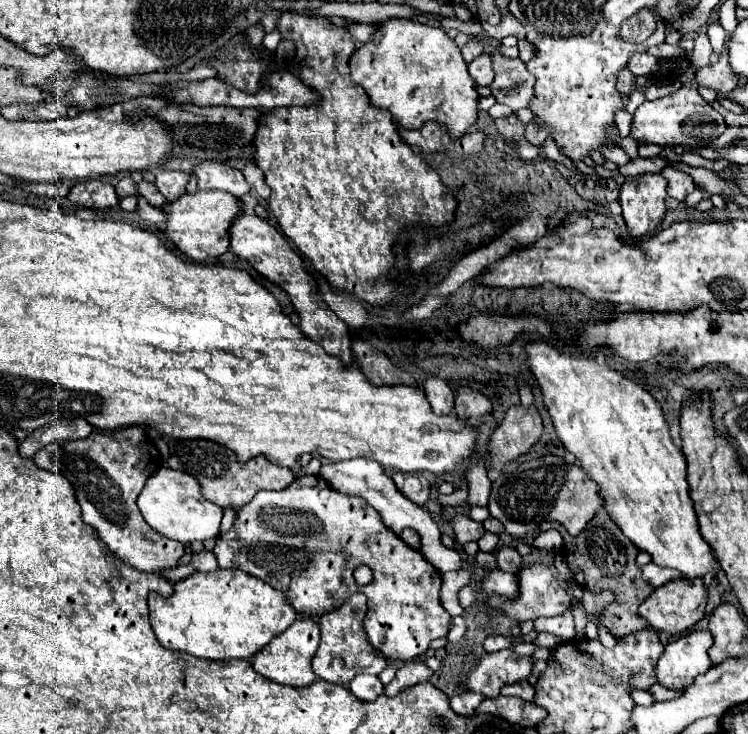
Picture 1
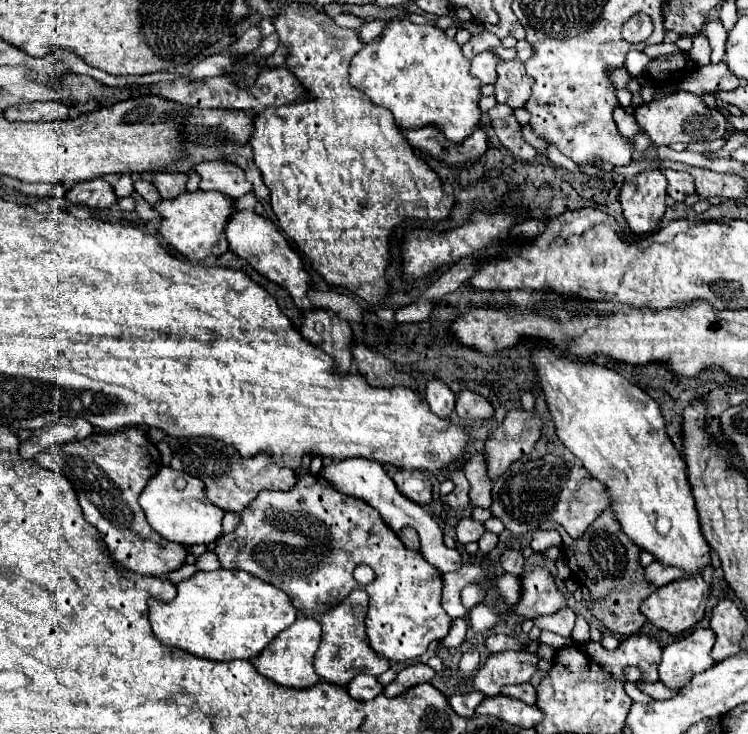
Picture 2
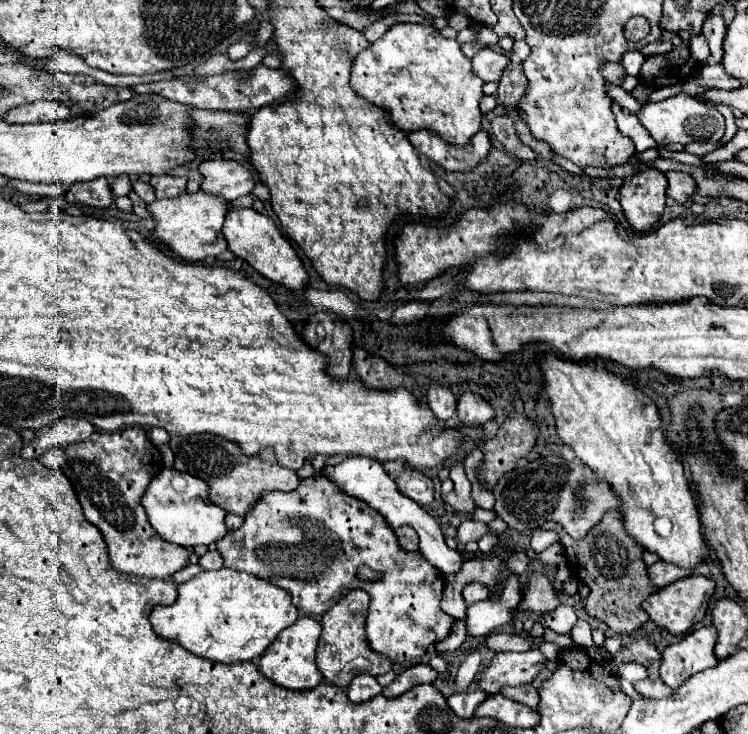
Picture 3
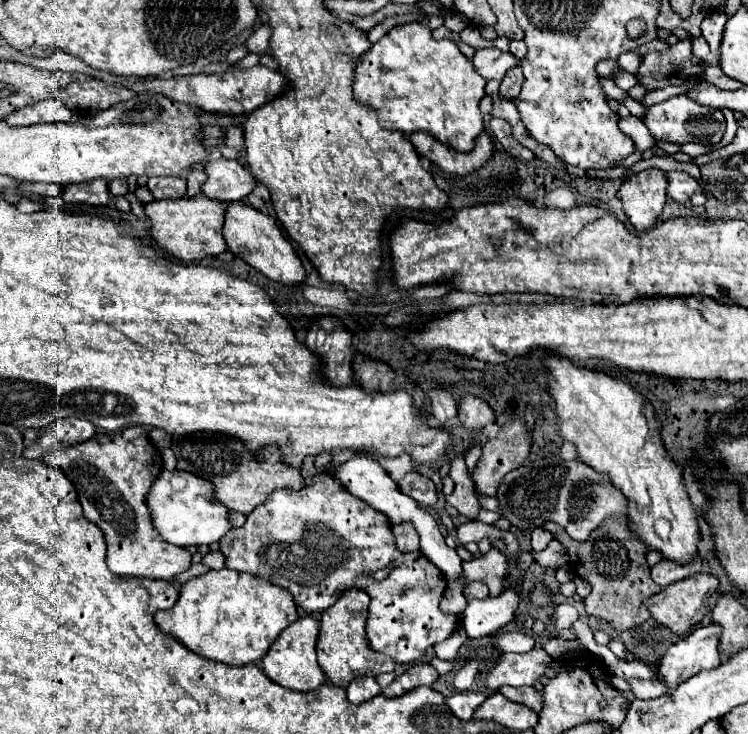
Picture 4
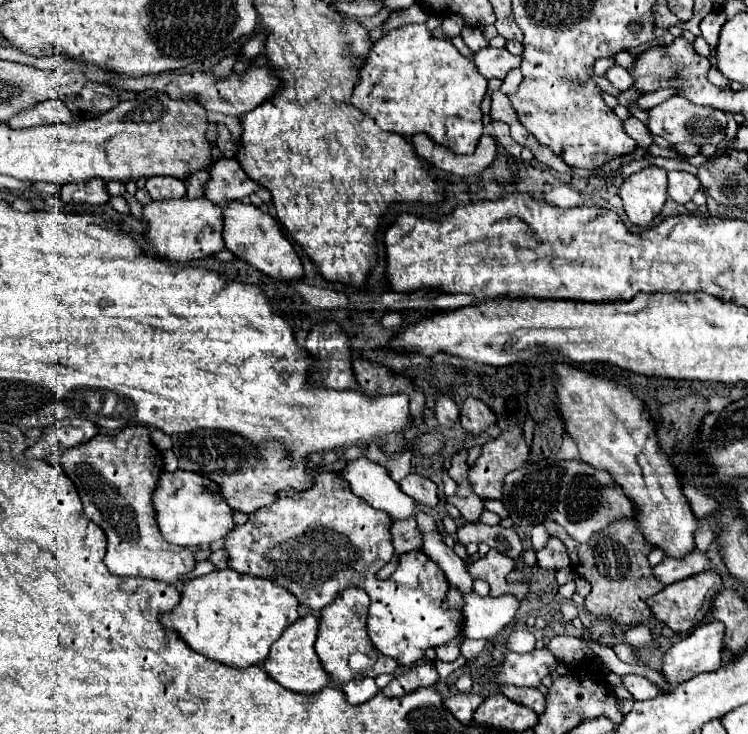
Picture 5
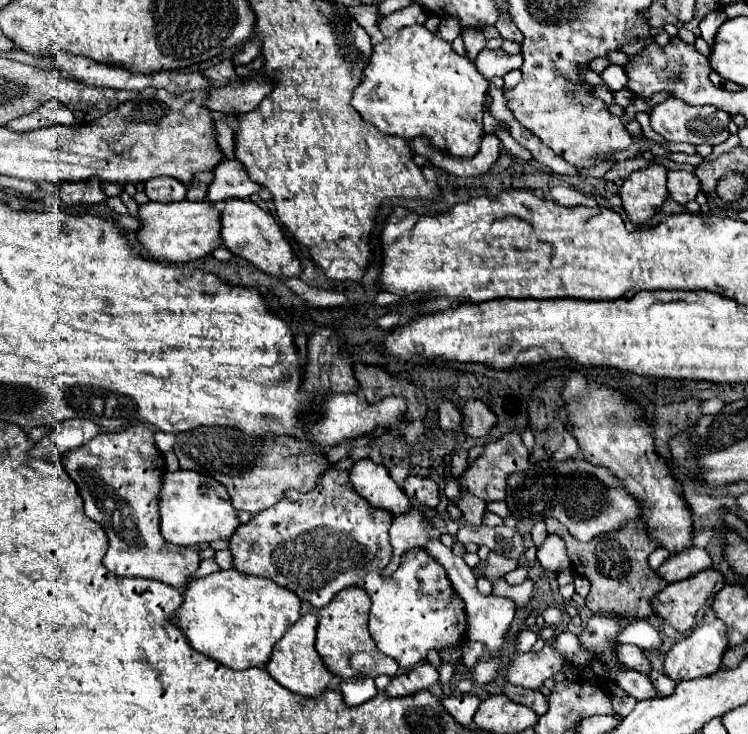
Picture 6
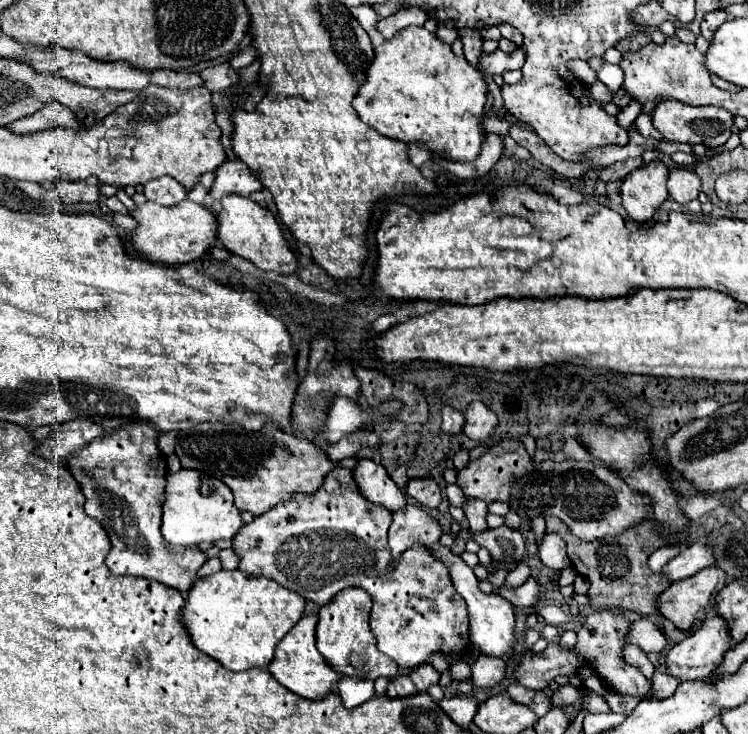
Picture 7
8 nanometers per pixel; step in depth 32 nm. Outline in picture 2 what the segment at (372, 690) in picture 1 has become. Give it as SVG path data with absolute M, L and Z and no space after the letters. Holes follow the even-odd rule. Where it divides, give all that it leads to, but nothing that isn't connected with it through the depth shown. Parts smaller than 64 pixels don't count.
M358 674L356 678L352 678L352 682L348 684L348 694L356 700L372 700L378 694L382 694L382 686L380 682L370 676L370 674Z

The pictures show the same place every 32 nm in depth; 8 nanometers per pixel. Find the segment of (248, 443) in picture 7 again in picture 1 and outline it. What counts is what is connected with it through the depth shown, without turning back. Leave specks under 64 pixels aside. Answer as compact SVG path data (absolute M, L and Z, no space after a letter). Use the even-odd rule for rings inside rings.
M170 438L168 446L172 454L168 460L168 468L192 474L200 482L204 498L214 502L220 508L240 510L256 496L256 492L284 490L296 480L292 470L272 464L266 456L256 456L248 462L242 462L230 448L218 442L212 442L212 440L174 440Z

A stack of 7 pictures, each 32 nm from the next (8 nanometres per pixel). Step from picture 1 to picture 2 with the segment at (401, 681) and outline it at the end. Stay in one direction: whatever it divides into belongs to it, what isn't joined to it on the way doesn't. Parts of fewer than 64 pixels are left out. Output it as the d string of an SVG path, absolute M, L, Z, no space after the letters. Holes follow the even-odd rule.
M412 664L412 666L406 666L404 670L398 672L398 676L394 678L394 682L390 682L386 688L384 688L384 696L388 698L394 698L402 692L406 692L408 688L416 686L416 684L422 684L422 682L432 682L432 678L436 676L436 672L428 666L428 664Z

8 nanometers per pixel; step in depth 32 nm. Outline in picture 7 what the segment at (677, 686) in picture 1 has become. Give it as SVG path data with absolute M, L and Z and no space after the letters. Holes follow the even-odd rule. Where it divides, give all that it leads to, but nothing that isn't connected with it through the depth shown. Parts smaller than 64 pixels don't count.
M714 614L712 618L704 620L698 628L692 630L692 634L678 642L666 656L666 666L668 666L668 672L672 676L676 676L678 680L702 680L706 676L710 676L712 670L716 670L720 666L720 662L724 660L724 654L732 648L730 644L730 632L728 632L728 626L726 626L726 620L720 618L718 614Z

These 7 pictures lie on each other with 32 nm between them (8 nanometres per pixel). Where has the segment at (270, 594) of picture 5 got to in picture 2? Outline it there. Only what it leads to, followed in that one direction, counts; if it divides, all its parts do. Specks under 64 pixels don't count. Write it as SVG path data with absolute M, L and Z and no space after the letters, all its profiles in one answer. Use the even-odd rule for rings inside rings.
M214 570L214 572L196 572L192 578L180 582L176 586L178 596L168 602L152 602L150 606L150 624L154 634L164 642L164 644L174 644L180 646L182 650L208 658L208 660L218 660L218 662L232 662L232 660L250 660L262 654L262 650L276 638L278 632L294 624L298 610L292 606L290 596L278 590L276 586L248 574L242 570Z

